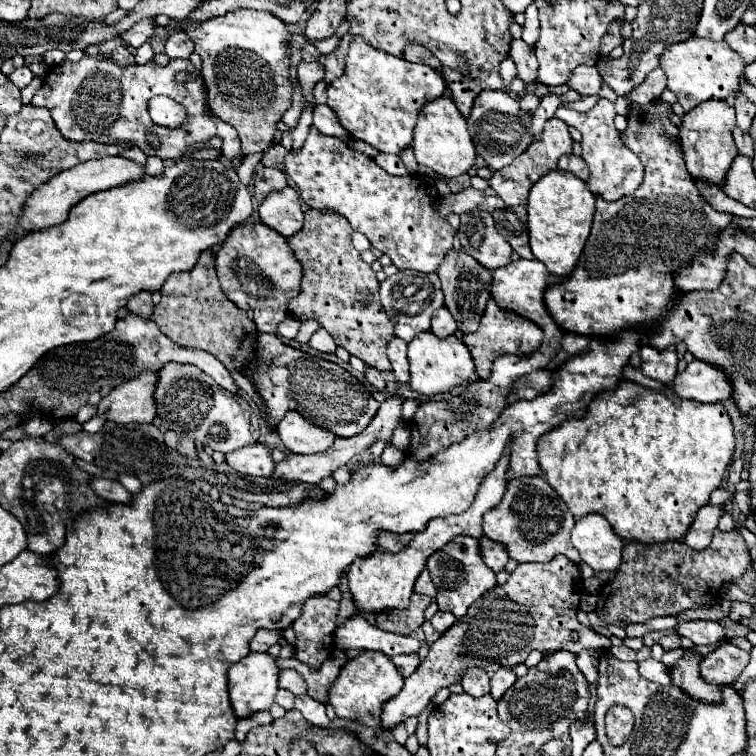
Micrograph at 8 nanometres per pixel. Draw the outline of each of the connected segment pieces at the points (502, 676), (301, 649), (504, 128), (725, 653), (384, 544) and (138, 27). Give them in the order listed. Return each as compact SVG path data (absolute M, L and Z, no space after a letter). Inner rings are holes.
M500 667L490 681L492 681L490 695L492 695L494 699L500 699L500 697L504 695L504 691L510 689L512 683L516 681L516 673L514 673L510 667Z
M310 597L302 605L302 615L294 621L296 659L310 667L320 667L332 653L332 635L336 629L338 601Z
M484 89L472 107L468 121L470 137L476 145L478 155L484 157L488 167L492 171L498 171L506 167L510 161L514 161L520 153L526 151L526 147L532 143L532 115L528 111L522 111L518 101L510 97L506 91L492 91Z
M722 643L712 653L702 655L698 663L700 677L710 685L732 683L746 669L748 661L750 661L748 651L742 651L732 643Z
M384 531L378 535L378 543L382 549L386 551L400 551L408 541L412 539L412 533L392 533L392 531Z
M140 19L138 23L134 23L126 33L122 33L124 45L132 45L132 47L140 47L144 41L148 41L152 37L156 29L156 19Z

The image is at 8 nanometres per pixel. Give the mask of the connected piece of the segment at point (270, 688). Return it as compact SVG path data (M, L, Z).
M248 653L248 657L232 665L228 689L236 717L270 709L278 691L278 677L278 663L268 653Z

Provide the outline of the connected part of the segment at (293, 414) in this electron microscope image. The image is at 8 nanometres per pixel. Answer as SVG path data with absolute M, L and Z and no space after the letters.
M288 411L276 429L282 443L292 453L320 453L326 451L336 439L334 433L312 425L298 411Z

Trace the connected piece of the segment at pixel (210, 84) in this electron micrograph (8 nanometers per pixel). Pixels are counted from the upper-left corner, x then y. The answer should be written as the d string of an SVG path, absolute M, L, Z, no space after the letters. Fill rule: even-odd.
M234 9L226 15L206 19L196 27L188 27L184 29L184 33L194 41L194 51L202 59L202 77L208 89L208 101L214 115L218 115L222 121L230 123L238 131L244 155L264 151L274 139L276 123L292 103L292 85L288 71L290 61L284 49L284 41L290 37L288 25L268 11Z

